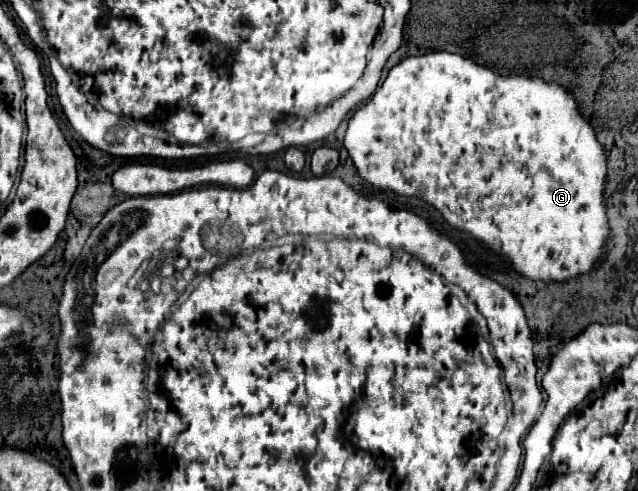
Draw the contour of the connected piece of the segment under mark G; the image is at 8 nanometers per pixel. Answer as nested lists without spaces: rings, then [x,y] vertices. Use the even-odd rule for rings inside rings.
[[[434,51],[422,57],[406,57],[390,69],[388,77],[376,89],[372,99],[352,115],[352,121],[348,123],[348,131],[344,137],[344,147],[348,149],[362,179],[380,189],[392,189],[402,195],[416,195],[426,199],[444,215],[444,219],[450,225],[472,233],[492,251],[508,257],[512,267],[524,277],[542,281],[566,281],[568,277],[576,277],[578,273],[588,273],[592,265],[604,255],[604,241],[610,233],[602,197],[606,179],[606,153],[602,145],[596,141],[594,129],[580,115],[572,95],[556,83],[546,83],[542,79],[494,75],[490,69],[480,67],[462,55],[444,51]]]

